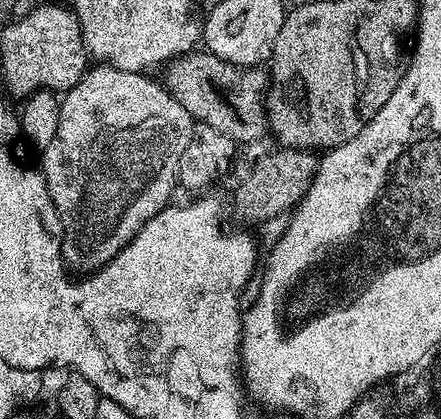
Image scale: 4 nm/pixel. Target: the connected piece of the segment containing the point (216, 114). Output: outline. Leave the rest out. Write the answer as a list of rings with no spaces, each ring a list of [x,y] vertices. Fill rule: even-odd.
[[[203,48],[193,49],[163,67],[163,85],[190,112],[196,122],[218,128],[233,143],[252,142],[268,130],[270,74],[260,66],[235,66]]]

